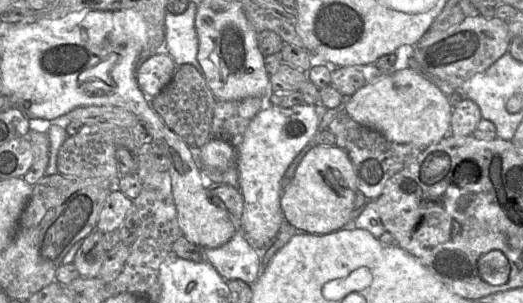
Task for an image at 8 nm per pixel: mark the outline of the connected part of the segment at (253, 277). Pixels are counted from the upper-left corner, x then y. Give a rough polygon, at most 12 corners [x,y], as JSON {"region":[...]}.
{"region":[[240,228],[224,245],[202,248],[226,281],[252,285],[261,255]]}

